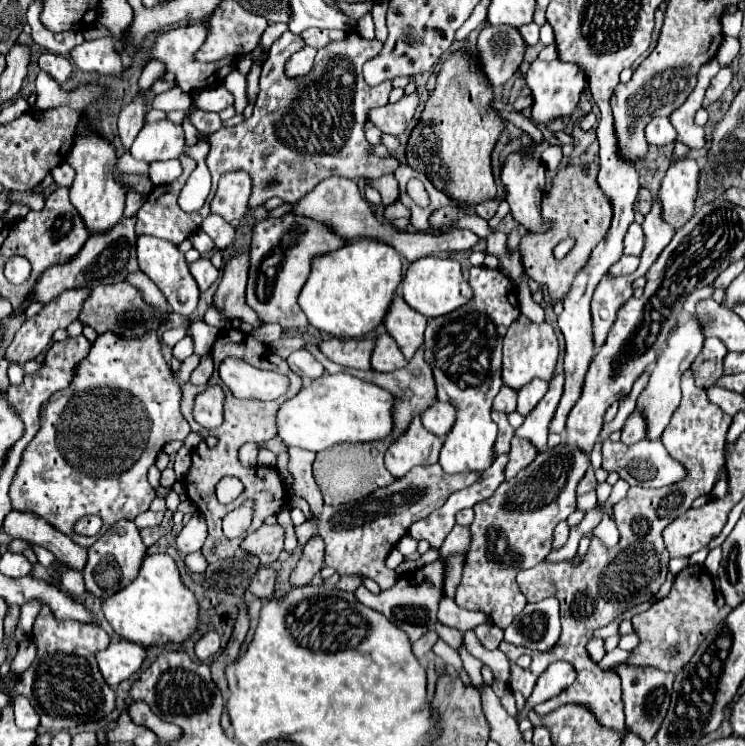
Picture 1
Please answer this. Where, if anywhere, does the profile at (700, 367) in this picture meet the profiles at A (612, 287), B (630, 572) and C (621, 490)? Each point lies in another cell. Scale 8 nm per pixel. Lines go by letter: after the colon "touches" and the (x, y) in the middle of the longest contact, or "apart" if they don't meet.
A: apart
B: touches (694, 382)
C: apart

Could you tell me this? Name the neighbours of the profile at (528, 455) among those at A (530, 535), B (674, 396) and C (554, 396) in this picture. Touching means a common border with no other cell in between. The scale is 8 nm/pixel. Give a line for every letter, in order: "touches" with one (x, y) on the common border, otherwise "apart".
A: touches (525, 467)
B: apart
C: touches (527, 441)

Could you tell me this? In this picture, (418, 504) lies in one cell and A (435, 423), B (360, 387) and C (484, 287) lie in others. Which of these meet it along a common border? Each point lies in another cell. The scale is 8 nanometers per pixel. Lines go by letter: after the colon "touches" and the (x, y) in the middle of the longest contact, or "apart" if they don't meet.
A: apart
B: touches (302, 448)
C: touches (457, 473)

